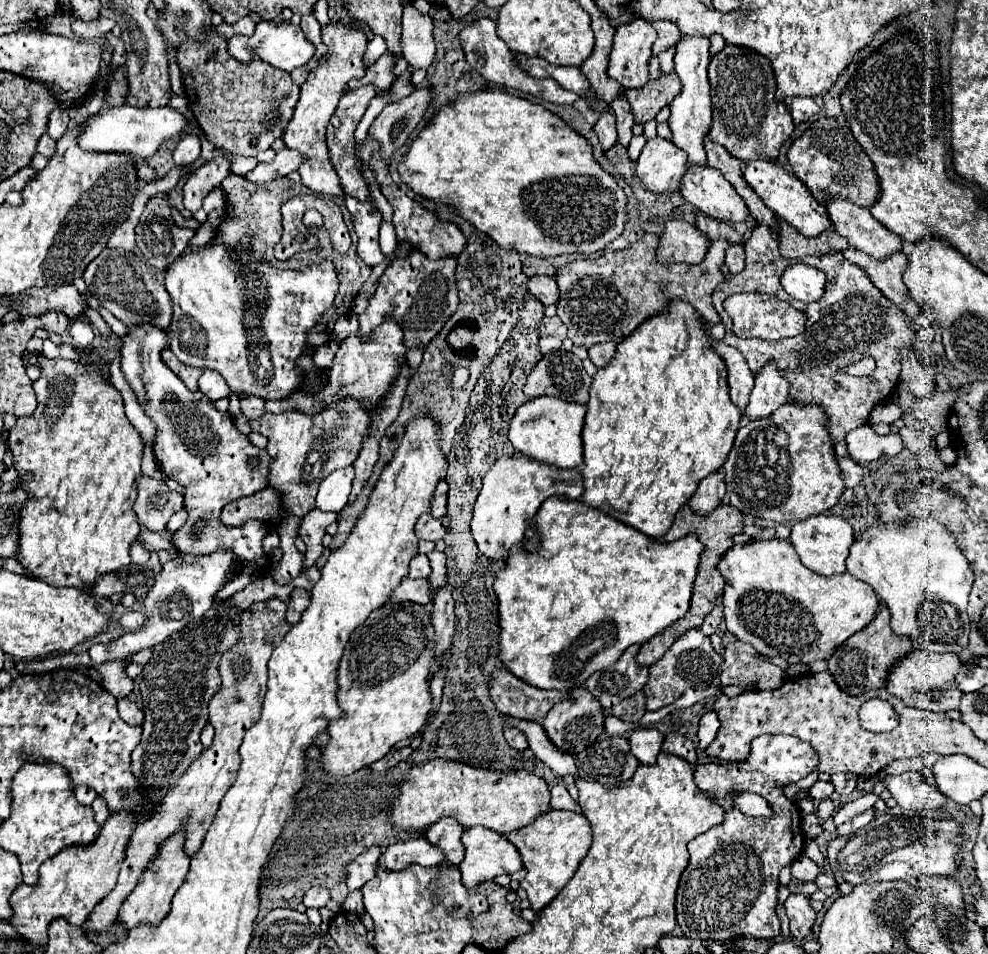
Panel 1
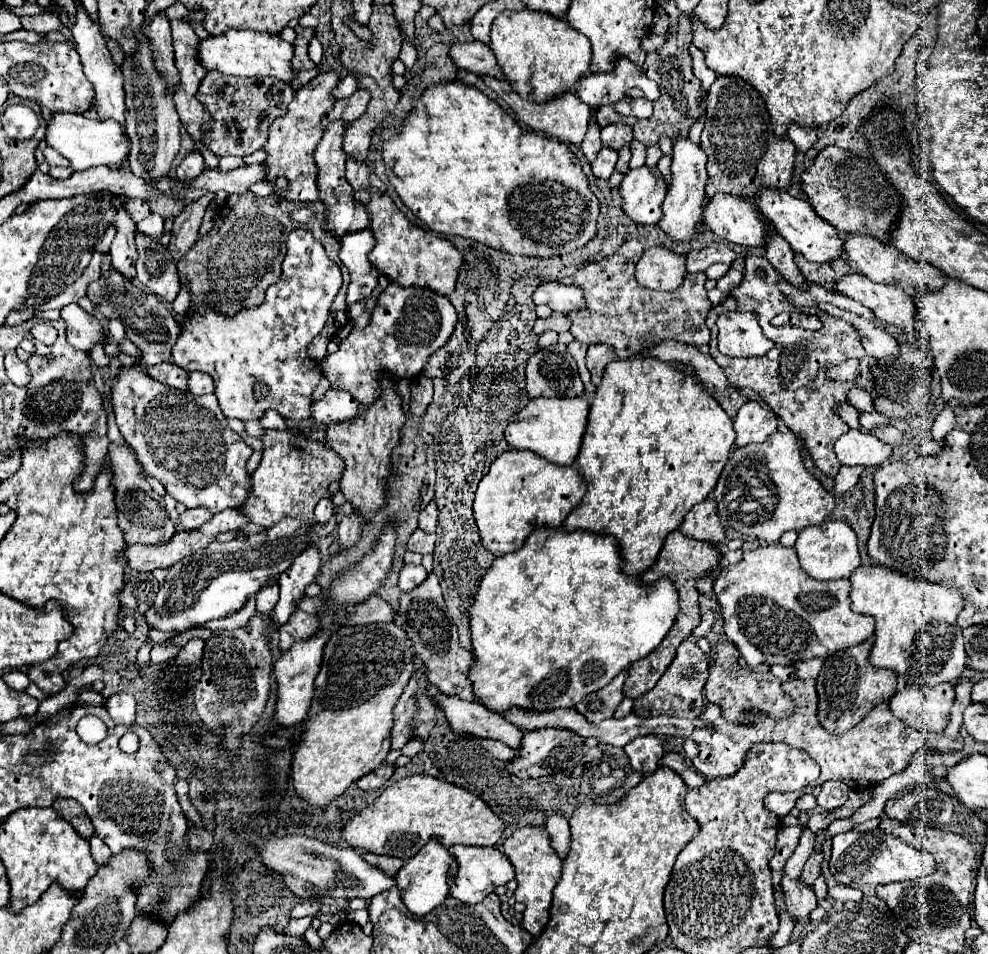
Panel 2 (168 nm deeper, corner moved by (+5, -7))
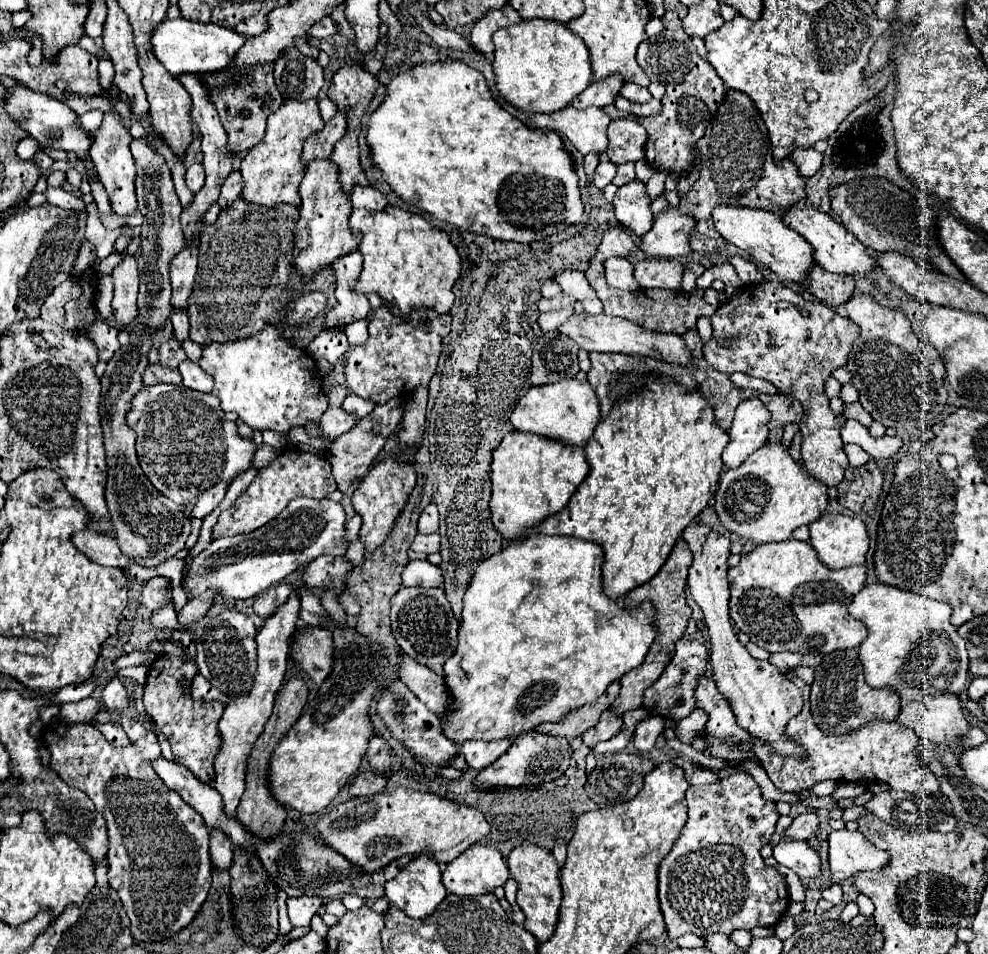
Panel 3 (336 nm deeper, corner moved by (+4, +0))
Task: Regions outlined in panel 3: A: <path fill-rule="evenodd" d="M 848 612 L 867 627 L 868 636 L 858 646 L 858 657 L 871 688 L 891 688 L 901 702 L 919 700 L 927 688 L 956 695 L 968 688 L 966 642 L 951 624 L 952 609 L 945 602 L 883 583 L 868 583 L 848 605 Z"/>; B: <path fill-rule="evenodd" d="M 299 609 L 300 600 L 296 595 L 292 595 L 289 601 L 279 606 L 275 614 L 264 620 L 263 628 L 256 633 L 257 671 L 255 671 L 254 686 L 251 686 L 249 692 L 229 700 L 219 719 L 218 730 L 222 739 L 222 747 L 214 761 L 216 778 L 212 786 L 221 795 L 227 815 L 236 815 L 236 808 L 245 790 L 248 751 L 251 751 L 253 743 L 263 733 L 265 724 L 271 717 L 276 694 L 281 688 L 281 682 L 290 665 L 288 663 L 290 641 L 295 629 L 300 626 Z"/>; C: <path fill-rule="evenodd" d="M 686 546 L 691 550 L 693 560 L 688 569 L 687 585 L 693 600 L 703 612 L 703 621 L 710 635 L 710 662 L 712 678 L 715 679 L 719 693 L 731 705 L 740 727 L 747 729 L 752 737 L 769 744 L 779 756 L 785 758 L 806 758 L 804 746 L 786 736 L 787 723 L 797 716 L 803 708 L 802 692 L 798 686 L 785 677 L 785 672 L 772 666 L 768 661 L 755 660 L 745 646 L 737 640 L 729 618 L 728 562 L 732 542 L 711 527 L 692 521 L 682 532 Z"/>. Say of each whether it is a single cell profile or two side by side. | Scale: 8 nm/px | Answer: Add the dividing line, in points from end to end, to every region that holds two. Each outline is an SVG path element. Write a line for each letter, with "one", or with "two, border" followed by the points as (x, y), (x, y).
A: one
B: one
C: one

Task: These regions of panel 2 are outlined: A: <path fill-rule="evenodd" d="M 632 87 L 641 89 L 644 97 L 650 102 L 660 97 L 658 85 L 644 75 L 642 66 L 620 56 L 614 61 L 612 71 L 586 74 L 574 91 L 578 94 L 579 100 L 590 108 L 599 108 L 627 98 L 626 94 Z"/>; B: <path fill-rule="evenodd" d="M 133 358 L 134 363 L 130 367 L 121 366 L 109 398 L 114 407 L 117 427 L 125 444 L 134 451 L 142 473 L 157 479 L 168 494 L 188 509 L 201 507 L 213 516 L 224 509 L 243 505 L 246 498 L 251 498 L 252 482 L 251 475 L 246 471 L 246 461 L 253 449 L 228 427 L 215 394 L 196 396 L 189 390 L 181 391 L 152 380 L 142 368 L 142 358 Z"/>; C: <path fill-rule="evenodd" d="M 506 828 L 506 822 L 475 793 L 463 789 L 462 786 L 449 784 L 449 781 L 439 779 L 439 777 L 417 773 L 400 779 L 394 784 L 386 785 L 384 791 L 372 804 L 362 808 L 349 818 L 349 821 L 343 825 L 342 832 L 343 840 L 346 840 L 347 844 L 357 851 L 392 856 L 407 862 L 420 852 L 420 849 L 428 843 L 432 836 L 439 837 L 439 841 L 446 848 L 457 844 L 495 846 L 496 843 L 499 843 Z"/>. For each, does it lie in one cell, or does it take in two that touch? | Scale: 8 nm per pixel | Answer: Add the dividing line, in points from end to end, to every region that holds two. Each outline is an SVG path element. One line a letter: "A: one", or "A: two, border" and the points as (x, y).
A: one
B: one
C: one

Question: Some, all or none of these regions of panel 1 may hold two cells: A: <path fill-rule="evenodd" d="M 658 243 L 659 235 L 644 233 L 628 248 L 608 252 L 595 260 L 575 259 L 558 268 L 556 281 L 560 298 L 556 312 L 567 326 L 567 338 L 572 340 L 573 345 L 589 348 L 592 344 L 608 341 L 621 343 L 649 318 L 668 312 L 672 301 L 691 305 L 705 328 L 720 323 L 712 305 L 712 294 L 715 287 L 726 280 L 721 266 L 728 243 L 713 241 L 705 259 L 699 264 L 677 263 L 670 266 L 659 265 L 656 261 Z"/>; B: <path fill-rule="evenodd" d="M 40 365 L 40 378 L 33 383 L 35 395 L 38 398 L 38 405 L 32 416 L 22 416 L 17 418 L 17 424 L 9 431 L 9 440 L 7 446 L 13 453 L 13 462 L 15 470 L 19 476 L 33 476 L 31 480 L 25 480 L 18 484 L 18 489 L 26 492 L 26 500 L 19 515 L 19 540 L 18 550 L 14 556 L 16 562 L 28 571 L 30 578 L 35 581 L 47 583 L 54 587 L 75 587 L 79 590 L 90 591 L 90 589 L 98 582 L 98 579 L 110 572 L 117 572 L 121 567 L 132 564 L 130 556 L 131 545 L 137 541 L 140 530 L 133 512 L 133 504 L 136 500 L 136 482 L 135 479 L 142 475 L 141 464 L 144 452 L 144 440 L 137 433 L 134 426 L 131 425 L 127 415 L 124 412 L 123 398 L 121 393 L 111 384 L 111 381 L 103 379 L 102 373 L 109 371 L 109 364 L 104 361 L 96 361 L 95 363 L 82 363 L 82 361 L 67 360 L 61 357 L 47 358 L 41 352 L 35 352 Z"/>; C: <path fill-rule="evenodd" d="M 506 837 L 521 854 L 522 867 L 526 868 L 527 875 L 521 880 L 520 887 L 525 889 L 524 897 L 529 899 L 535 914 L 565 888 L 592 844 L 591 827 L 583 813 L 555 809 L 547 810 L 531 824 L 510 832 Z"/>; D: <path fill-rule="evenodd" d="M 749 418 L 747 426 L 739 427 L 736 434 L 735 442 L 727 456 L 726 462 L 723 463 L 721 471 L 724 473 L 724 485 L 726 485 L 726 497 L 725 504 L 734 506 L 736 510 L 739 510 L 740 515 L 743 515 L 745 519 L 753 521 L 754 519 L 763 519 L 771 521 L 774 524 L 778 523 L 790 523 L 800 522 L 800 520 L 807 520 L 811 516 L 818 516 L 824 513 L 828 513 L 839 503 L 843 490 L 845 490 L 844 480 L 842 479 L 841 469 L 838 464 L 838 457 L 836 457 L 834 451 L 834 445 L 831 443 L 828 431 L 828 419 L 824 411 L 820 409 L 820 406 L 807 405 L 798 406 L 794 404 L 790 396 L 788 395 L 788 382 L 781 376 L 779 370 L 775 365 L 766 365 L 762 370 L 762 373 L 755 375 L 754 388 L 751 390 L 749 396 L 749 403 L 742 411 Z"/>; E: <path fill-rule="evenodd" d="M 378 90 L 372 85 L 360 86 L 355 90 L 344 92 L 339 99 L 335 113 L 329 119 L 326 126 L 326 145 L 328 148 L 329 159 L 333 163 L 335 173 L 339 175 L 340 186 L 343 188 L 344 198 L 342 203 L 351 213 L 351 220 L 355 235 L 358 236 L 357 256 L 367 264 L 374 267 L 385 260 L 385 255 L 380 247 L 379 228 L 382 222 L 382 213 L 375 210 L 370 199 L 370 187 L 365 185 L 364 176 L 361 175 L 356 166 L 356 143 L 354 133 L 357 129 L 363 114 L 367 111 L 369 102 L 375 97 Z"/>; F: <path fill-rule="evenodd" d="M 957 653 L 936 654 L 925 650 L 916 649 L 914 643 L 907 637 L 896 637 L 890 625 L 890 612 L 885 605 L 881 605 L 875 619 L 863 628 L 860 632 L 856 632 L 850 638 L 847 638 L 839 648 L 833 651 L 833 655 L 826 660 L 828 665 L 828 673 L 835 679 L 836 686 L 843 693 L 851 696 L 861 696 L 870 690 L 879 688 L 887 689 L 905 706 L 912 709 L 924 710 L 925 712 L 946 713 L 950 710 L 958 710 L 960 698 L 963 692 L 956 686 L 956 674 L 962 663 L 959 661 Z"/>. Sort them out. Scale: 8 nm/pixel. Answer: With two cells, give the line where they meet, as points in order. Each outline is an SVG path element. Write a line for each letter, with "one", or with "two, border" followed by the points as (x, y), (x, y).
A: one
B: one
C: one
D: two, border (789, 399), (769, 416), (750, 421)
E: two, border (345, 196), (351, 195), (358, 201), (370, 200)
F: two, border (915, 648), (889, 671), (885, 680), (885, 686)

